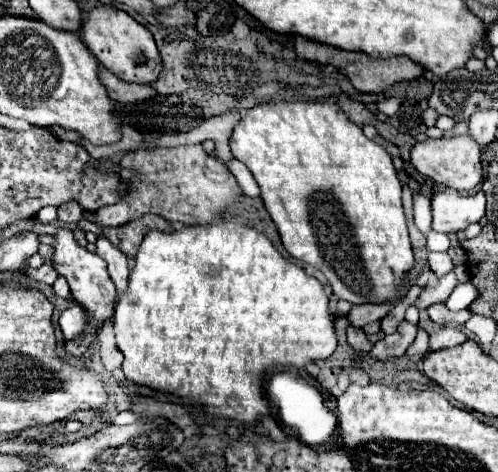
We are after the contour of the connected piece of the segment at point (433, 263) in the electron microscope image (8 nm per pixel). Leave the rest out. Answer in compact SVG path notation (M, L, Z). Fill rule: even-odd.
M430 252L428 254L428 264L436 272L436 276L444 276L454 268L454 264L452 264L452 260L446 252Z

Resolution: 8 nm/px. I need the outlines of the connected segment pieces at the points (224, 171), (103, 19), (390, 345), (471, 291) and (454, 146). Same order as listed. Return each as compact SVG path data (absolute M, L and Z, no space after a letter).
M202 144L128 152L120 160L120 166L134 172L134 178L130 180L132 186L128 188L126 198L100 208L98 212L84 212L86 220L92 220L102 226L120 226L132 222L134 218L154 212L170 222L180 222L184 226L208 224L230 202L238 202L238 198L242 196L236 178L218 158L206 154Z
M112 6L92 8L86 14L86 20L82 22L78 36L88 46L88 50L92 50L98 62L104 68L108 68L112 74L116 74L120 80L152 84L162 70L162 64L160 64L162 60L158 56L158 48L154 44L152 34L124 10L116 10Z
M402 320L394 334L386 334L380 342L374 344L374 348L370 350L370 356L378 360L398 358L406 352L406 348L414 342L414 338L416 338L416 326L410 324L408 320Z
M472 282L458 284L458 286L456 286L456 290L452 292L452 296L448 298L446 306L448 306L452 312L462 310L462 308L468 308L468 306L474 302L476 294L478 294L478 290L476 290L476 286L474 286Z
M460 134L460 136L450 136L450 138L440 138L440 140L426 140L422 144L416 144L412 148L412 158L410 162L414 168L432 178L438 184L444 184L448 188L456 190L474 190L478 182L482 180L482 162L480 162L482 146L470 136L470 134Z

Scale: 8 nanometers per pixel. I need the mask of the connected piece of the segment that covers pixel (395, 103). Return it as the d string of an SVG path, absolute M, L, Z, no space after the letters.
M381 98L378 102L378 110L389 117L397 114L401 101L397 98Z

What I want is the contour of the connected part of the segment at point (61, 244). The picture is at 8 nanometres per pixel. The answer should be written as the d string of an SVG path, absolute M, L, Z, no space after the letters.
M60 228L54 234L54 246L52 246L52 266L56 268L58 274L62 274L68 284L70 284L70 296L88 312L90 324L94 328L102 326L104 320L108 320L114 314L114 302L116 302L116 288L110 282L110 276L106 272L106 262L98 256L88 252L84 246L78 244L78 240L74 238L72 230Z

